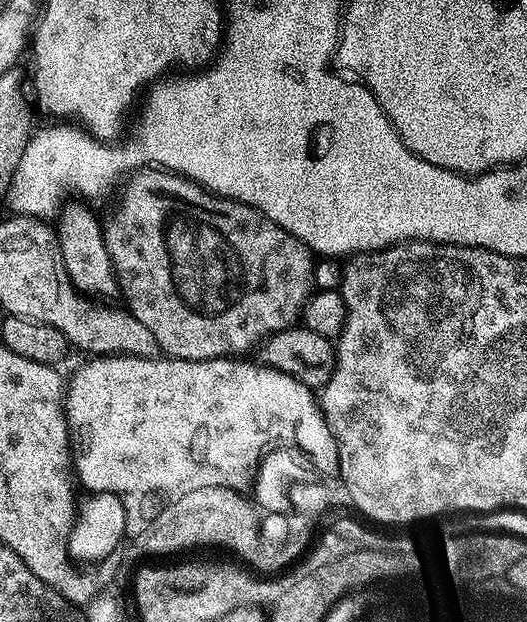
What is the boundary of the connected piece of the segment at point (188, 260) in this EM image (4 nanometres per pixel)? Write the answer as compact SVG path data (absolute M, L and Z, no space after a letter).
M147 168L142 171L140 178L135 178L131 182L131 188L127 200L123 204L123 211L119 214L119 223L115 230L108 229L105 237L107 239L107 251L115 265L115 277L119 280L121 298L124 298L126 309L149 332L153 332L153 337L157 339L160 351L164 355L180 358L181 360L209 360L210 358L226 358L228 356L243 356L250 346L258 347L260 343L271 337L278 330L288 329L300 321L303 305L313 293L313 283L315 281L316 259L313 257L310 248L297 240L289 232L285 232L277 224L273 224L259 210L254 210L252 206L246 206L240 202L234 202L228 198L221 198L214 194L208 194L202 186L188 182L178 175L164 172L158 168Z

